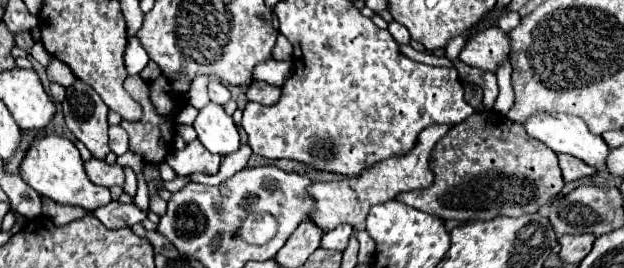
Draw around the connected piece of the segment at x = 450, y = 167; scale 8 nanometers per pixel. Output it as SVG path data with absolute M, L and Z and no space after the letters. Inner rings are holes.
M475 112L461 124L457 124L445 138L439 140L435 152L441 152L441 166L435 166L435 182L425 190L413 190L397 196L403 204L409 204L417 210L423 210L441 220L489 220L497 214L503 216L521 216L527 212L537 212L541 206L549 204L563 188L561 170L557 164L557 154L541 140L533 140L521 124L509 122L499 112Z

